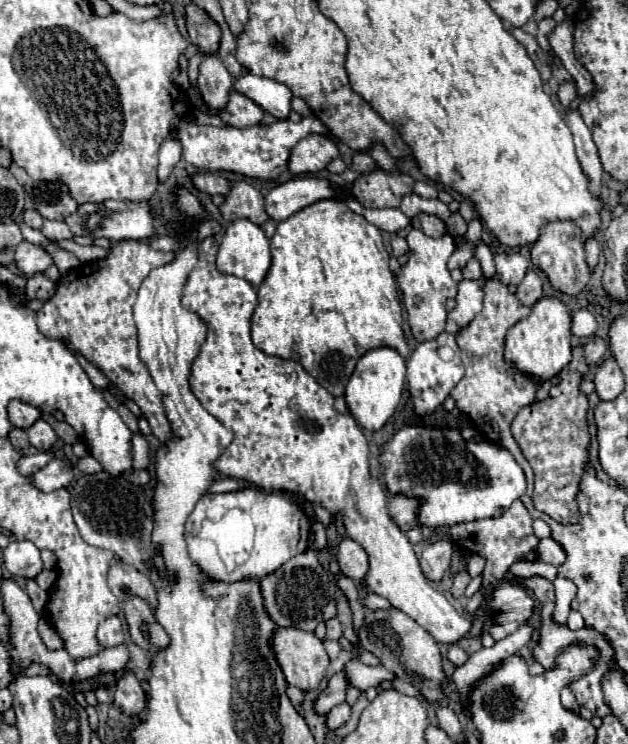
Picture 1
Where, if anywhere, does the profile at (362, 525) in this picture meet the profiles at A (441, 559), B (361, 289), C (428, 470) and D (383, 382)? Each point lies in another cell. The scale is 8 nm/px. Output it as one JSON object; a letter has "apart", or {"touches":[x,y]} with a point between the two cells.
{"A":{"touches":[422,571]},"B":{"touches":[280,356]},"C":{"touches":[382,484]},"D":{"touches":[355,421]}}

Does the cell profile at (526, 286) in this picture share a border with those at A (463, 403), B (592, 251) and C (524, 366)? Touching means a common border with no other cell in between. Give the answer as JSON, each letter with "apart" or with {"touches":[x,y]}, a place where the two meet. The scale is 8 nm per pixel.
{"A":{"touches":[521,302]},"B":"apart","C":{"touches":[536,301]}}

